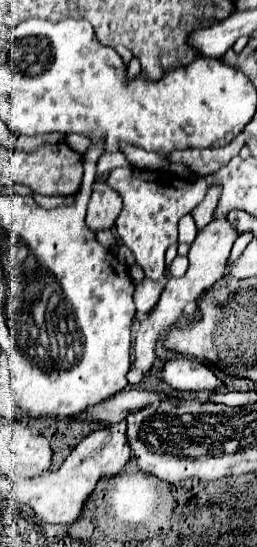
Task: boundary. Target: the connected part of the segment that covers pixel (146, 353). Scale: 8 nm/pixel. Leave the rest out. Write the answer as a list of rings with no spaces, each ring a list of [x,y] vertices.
[[[209,188],[205,200],[195,208],[193,212],[193,218],[197,222],[197,228],[201,230],[197,240],[190,246],[180,243],[178,245],[178,254],[187,256],[189,252],[189,270],[185,272],[185,276],[181,278],[169,278],[169,282],[165,284],[161,296],[159,296],[159,302],[155,304],[155,308],[151,312],[147,312],[139,322],[141,322],[141,328],[137,332],[137,338],[135,338],[135,362],[133,362],[133,368],[129,372],[129,384],[139,384],[143,380],[143,376],[147,374],[149,366],[153,366],[153,360],[155,360],[155,346],[159,342],[159,338],[163,336],[165,330],[171,330],[177,320],[185,314],[185,306],[187,304],[193,304],[197,300],[197,296],[205,290],[205,288],[211,288],[217,280],[223,278],[223,270],[225,270],[225,264],[227,264],[227,258],[229,258],[229,252],[231,252],[231,246],[237,238],[237,232],[233,232],[233,226],[227,222],[227,220],[213,220],[211,222],[211,214],[213,214],[213,208],[217,206],[217,194],[219,194],[219,188]]]

